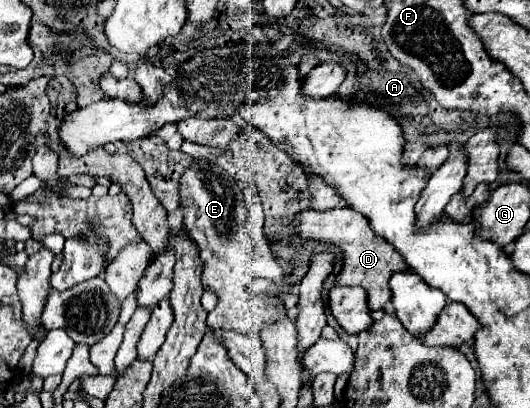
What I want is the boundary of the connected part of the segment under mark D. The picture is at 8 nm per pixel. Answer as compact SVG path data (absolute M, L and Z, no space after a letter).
M337 208L327 212L305 210L291 220L289 228L297 228L297 238L301 244L317 240L317 242L329 242L343 250L343 268L341 268L341 274L337 274L335 284L365 288L369 310L383 308L383 304L391 298L391 290L387 284L391 274L407 268L403 256L385 238L377 236L371 230L369 220L365 220L365 216L353 208Z

